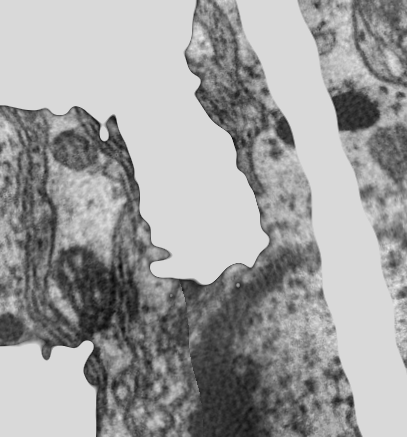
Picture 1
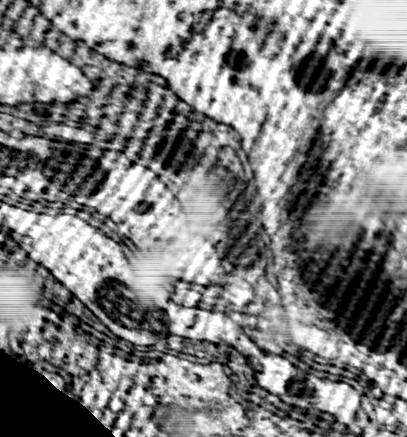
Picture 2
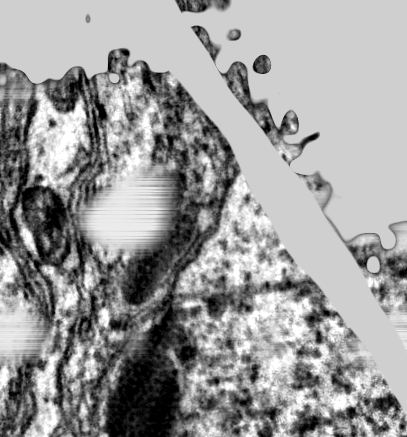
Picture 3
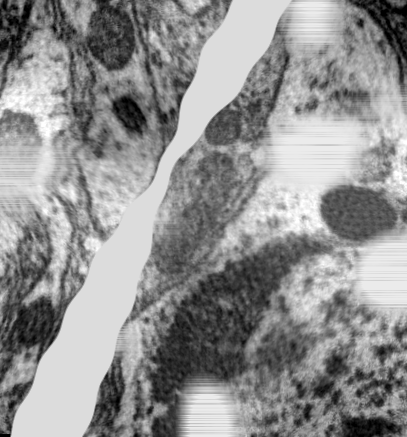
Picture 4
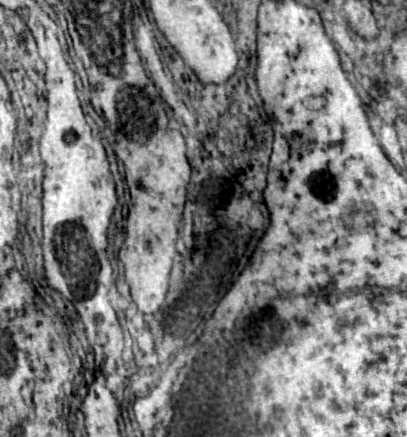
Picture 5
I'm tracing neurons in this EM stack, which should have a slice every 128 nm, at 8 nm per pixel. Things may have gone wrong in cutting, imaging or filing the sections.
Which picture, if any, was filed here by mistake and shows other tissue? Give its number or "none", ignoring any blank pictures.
none

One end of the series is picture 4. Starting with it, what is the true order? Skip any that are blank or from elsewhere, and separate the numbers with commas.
4, 2, 5, 1, 3

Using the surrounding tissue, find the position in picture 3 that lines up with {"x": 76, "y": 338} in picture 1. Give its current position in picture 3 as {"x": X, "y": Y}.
{"x": 32, "y": 267}

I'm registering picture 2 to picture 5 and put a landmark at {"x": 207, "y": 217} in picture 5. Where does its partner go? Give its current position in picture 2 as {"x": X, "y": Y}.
{"x": 191, "y": 179}

